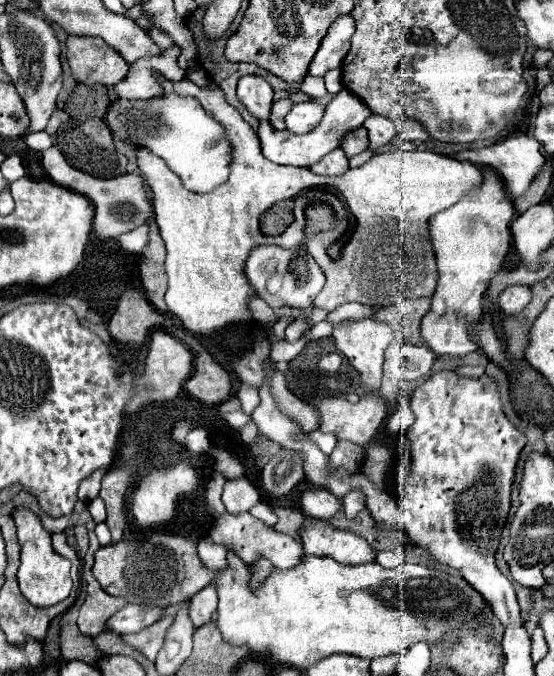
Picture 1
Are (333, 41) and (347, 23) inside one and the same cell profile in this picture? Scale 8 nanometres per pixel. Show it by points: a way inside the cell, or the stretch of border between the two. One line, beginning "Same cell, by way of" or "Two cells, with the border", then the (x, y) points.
Same cell, by way of (341, 33)

